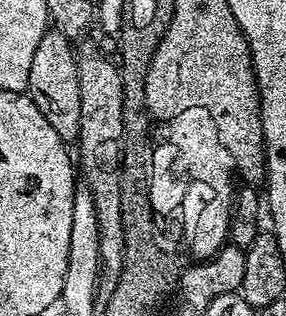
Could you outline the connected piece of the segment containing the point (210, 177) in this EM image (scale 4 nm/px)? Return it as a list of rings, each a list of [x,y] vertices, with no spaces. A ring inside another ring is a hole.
[[[187,113],[179,121],[158,126],[151,150],[150,210],[152,240],[178,280],[187,265],[205,261],[228,244],[233,208],[233,178],[227,173],[227,153],[215,141],[207,113]]]

